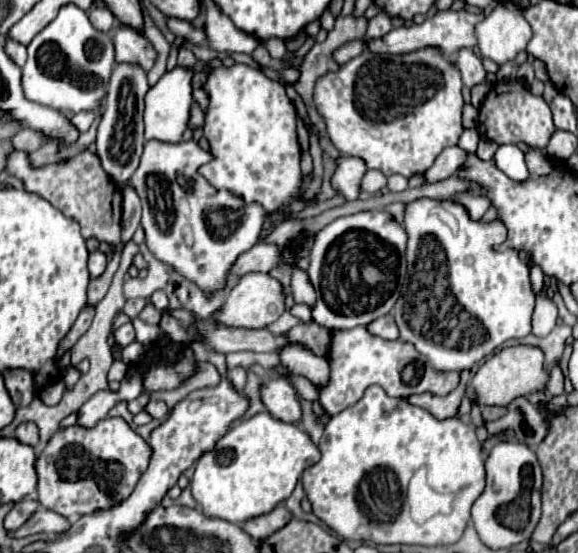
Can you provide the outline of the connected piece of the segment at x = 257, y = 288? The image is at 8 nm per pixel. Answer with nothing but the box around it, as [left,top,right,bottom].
[217,272,285,328]

